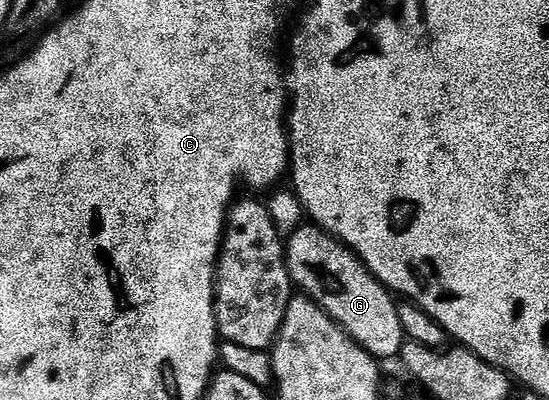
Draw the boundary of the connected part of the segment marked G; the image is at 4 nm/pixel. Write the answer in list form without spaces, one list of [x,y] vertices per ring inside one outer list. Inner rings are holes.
[[[301,225],[287,236],[284,260],[293,284],[377,361],[395,360],[406,336],[398,321],[397,300],[379,283],[360,256],[345,243],[315,225]]]

